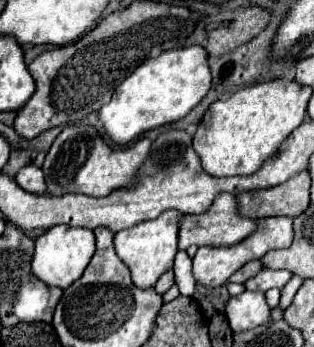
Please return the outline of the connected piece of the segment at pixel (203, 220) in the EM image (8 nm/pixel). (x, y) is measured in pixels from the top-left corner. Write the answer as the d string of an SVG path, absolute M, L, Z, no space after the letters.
M222 193L214 199L214 203L210 205L208 211L204 211L202 215L182 215L180 217L180 231L178 231L178 247L180 249L188 249L190 245L234 245L240 243L242 239L246 239L256 227L254 219L246 219L240 217L236 211L236 203L234 203L234 195L230 193Z

